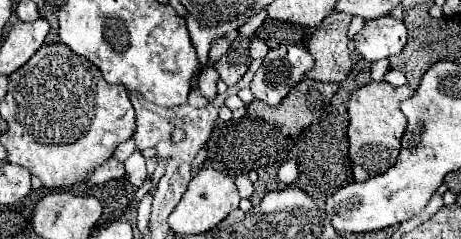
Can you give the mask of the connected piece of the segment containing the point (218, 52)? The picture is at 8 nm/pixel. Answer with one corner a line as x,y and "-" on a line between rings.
217,37
217,39
213,39
211,49
209,49
209,61
217,61
231,47
231,43
233,43
233,39
229,39
229,37

